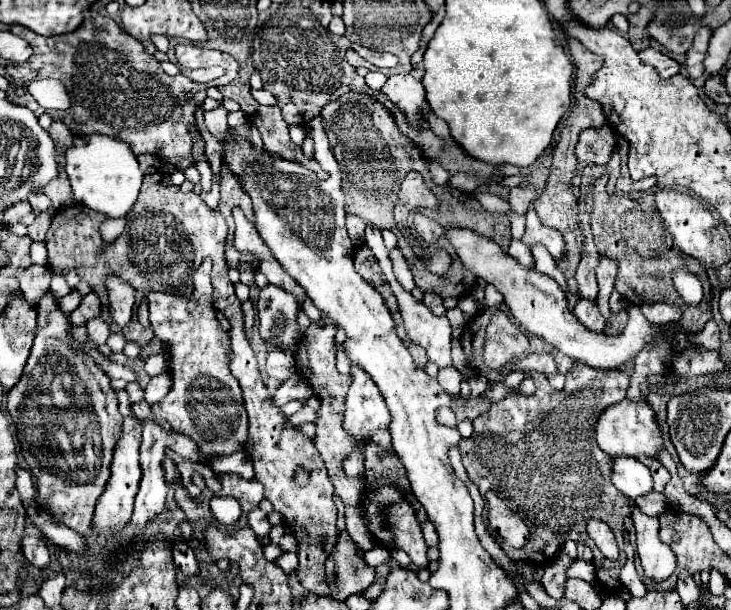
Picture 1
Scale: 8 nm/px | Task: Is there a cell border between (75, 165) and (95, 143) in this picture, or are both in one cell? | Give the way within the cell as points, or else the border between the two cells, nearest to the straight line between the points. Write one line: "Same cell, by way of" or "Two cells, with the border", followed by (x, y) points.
Same cell, by way of (85, 157)

